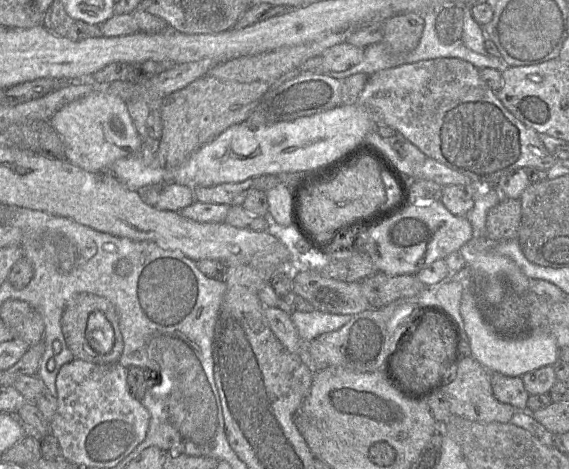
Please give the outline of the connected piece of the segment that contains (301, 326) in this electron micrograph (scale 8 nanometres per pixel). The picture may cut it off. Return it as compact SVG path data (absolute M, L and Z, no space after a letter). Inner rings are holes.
M319 310L312 312L296 311L290 318L294 323L299 337L306 343L310 343L318 336L340 329L353 315L330 314Z

